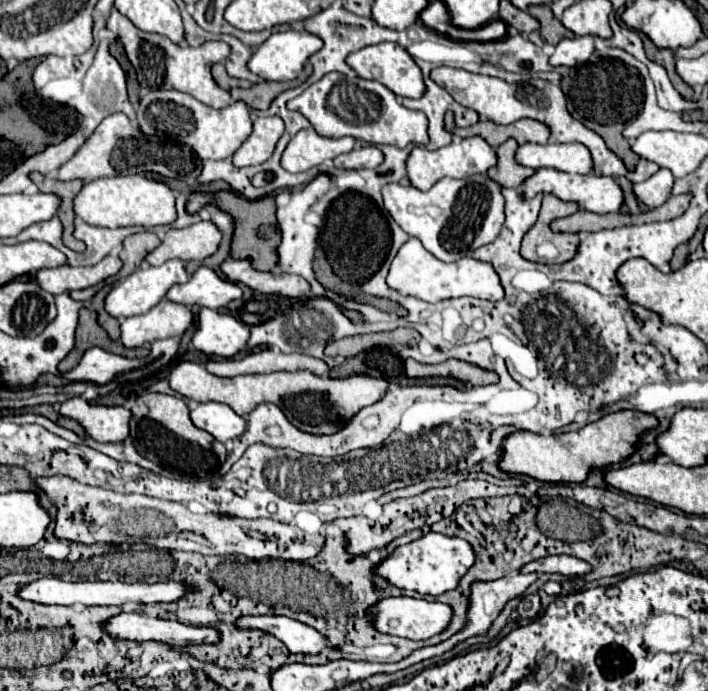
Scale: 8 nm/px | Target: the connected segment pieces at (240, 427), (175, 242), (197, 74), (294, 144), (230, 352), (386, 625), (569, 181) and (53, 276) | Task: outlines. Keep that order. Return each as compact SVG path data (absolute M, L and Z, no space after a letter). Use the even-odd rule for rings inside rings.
M199 403L191 409L191 421L195 427L211 433L219 443L227 443L245 433L245 419L223 403Z
M199 221L185 229L171 229L161 245L145 257L145 261L149 265L161 265L169 259L201 261L217 251L219 241L221 231L211 221Z
M111 11L111 17L107 19L107 29L113 31L119 39L119 43L125 49L127 59L137 71L137 81L143 89L177 89L183 93L193 95L197 101L221 109L233 103L231 95L223 89L219 89L211 77L211 65L225 61L229 55L229 45L223 41L205 41L199 47L179 47L171 43L167 37L161 37L157 33L145 33L137 29L125 15L119 11Z
M315 129L299 131L281 155L281 167L289 173L301 173L315 165L321 165L325 159L335 159L337 155L349 153L355 147L353 137L327 139L315 133Z
M201 309L197 319L197 331L193 335L193 345L201 353L233 357L247 345L247 339L249 325L237 321L229 313Z
M385 597L375 609L375 627L387 635L429 639L449 621L449 607L415 597Z
M537 169L527 181L523 181L521 189L525 199L533 199L537 193L553 193L561 201L577 203L579 209L587 209L591 213L613 213L619 211L623 203L623 191L611 177L597 177L597 175L569 175L555 169Z
M115 253L107 255L103 261L91 267L71 267L63 265L57 269L41 269L35 275L35 281L39 283L41 289L49 291L51 295L61 295L73 289L87 289L93 287L107 277L117 275L121 269L121 261Z

